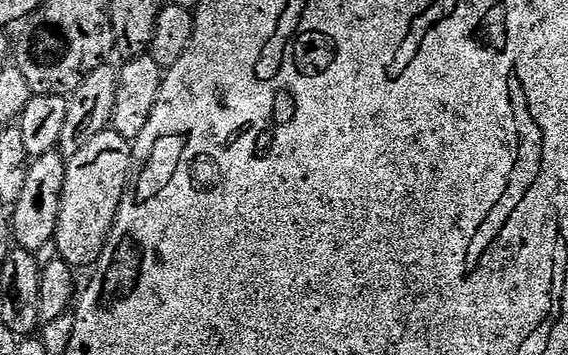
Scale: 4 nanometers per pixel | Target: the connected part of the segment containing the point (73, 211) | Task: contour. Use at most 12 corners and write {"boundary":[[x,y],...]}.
{"boundary":[[112,128],[68,159],[52,241],[98,263],[132,181]]}

